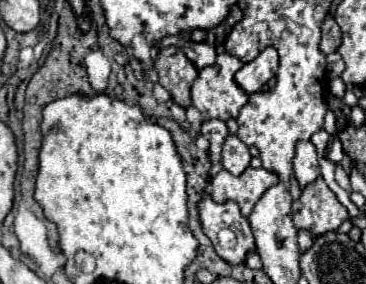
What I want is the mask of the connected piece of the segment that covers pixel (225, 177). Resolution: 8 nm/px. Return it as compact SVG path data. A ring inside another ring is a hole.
M246 167L242 175L234 177L228 171L220 171L212 181L212 199L218 203L224 201L236 201L240 205L240 211L244 217L248 217L256 205L256 201L264 195L266 189L278 183L278 175L266 169L254 169Z

